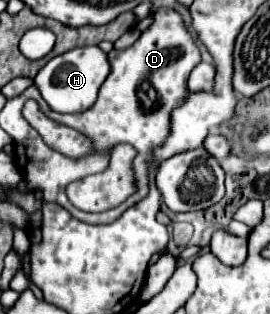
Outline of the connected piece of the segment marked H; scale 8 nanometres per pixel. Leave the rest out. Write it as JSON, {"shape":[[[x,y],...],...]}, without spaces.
{"shape":[[[82,46],[60,56],[54,56],[34,78],[34,86],[38,86],[46,104],[60,114],[80,114],[86,112],[98,96],[98,88],[110,74],[110,64],[106,54],[98,46]]]}

